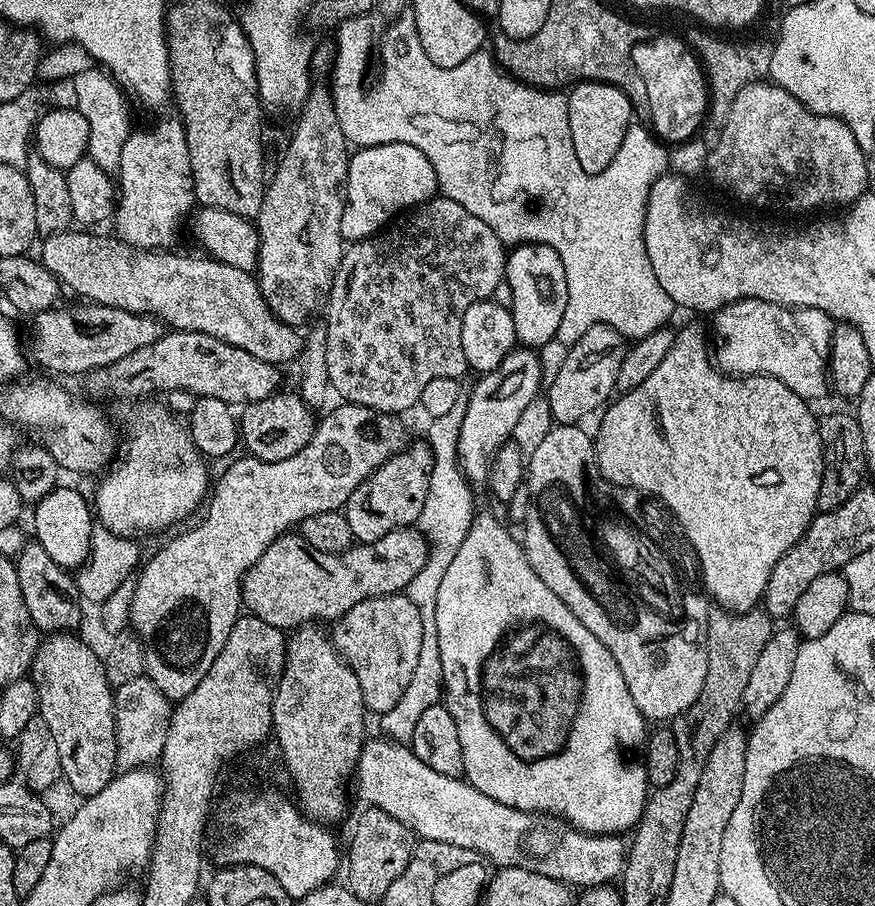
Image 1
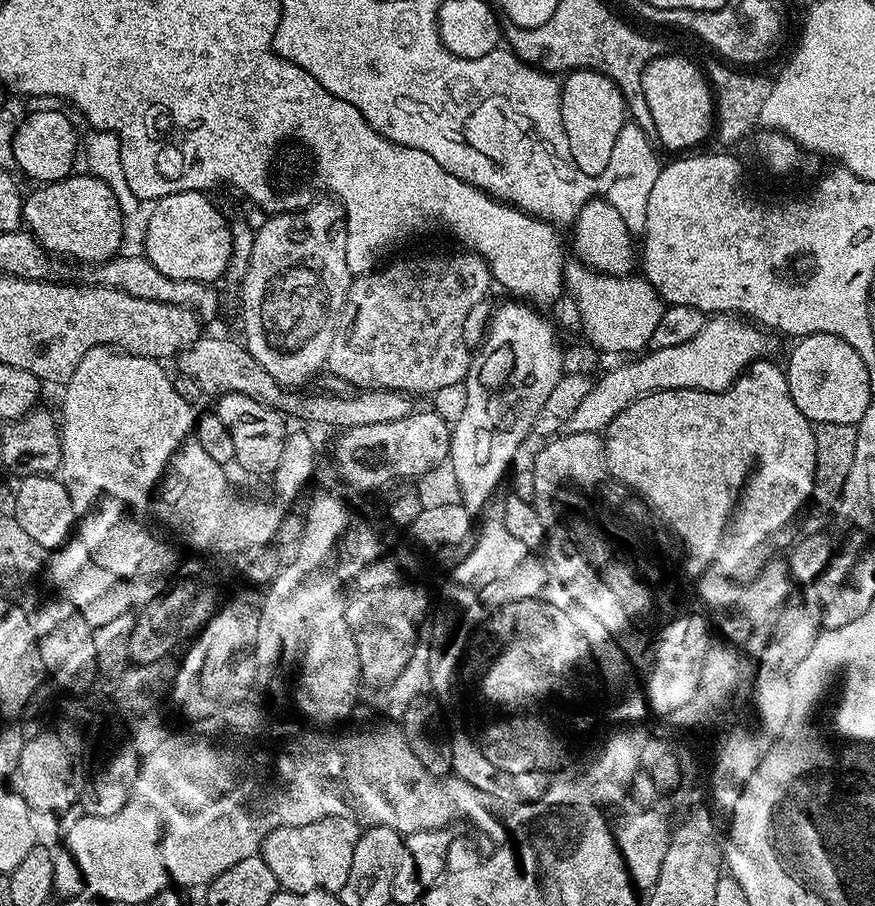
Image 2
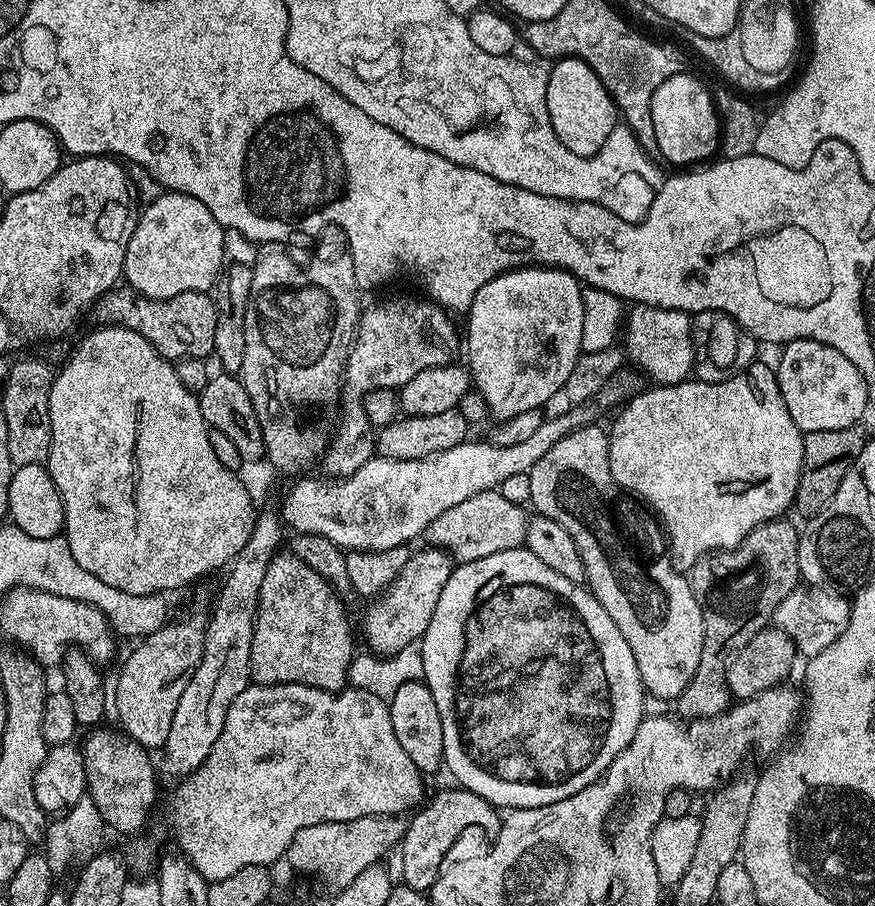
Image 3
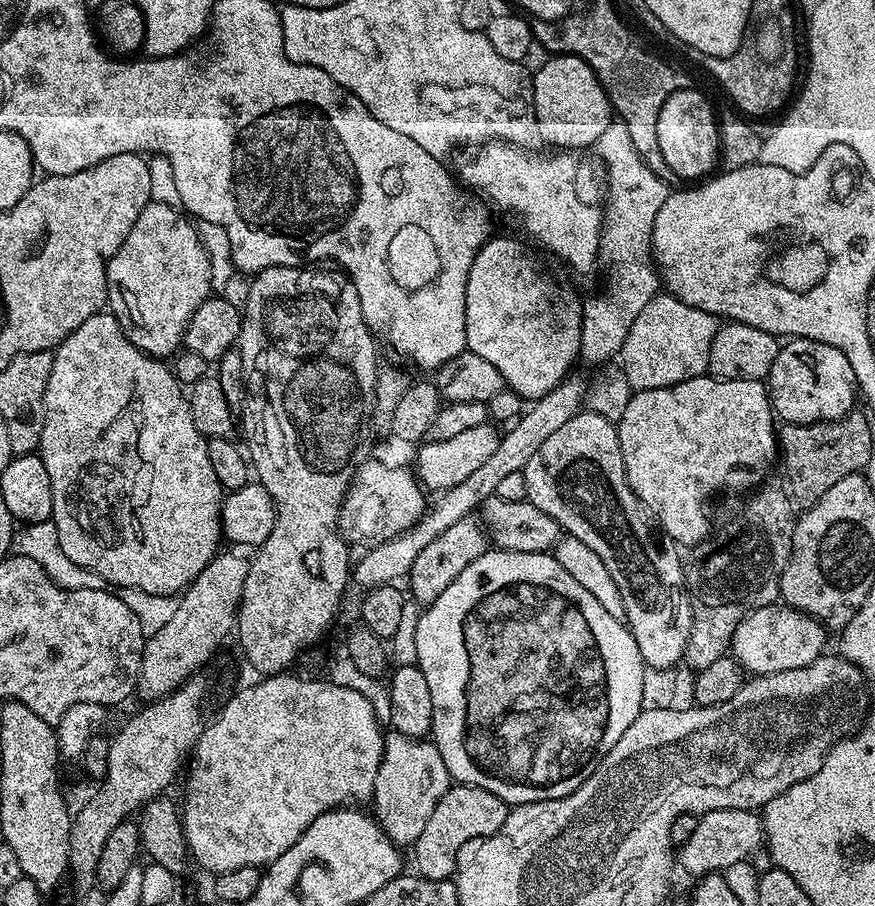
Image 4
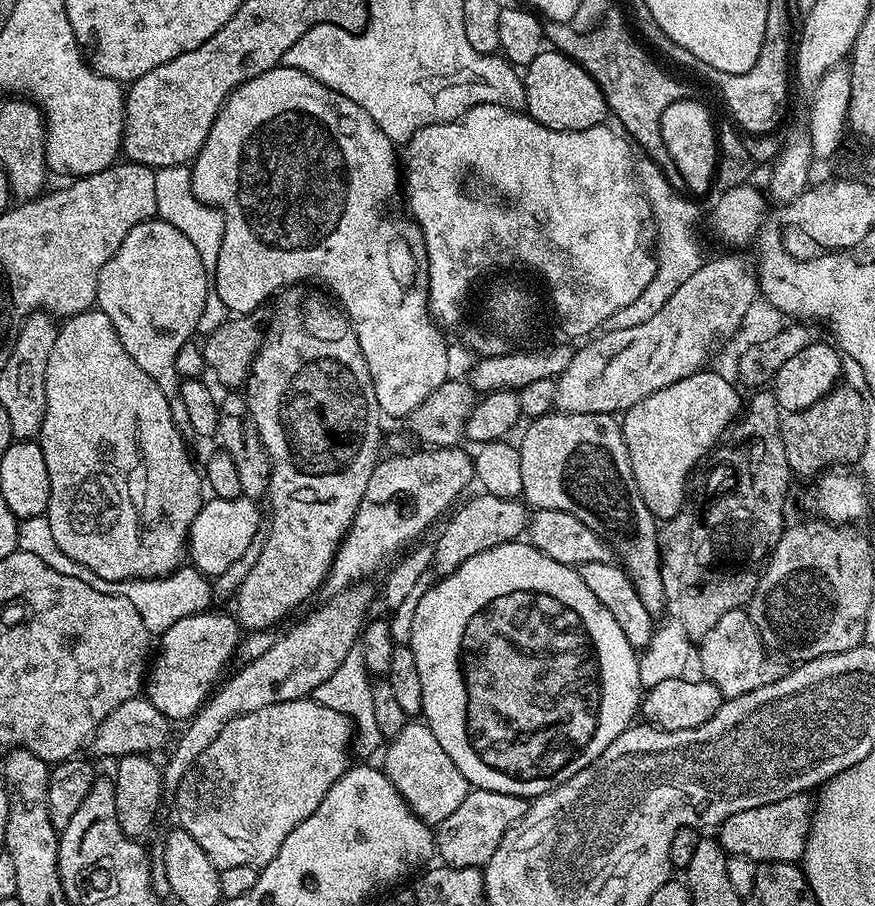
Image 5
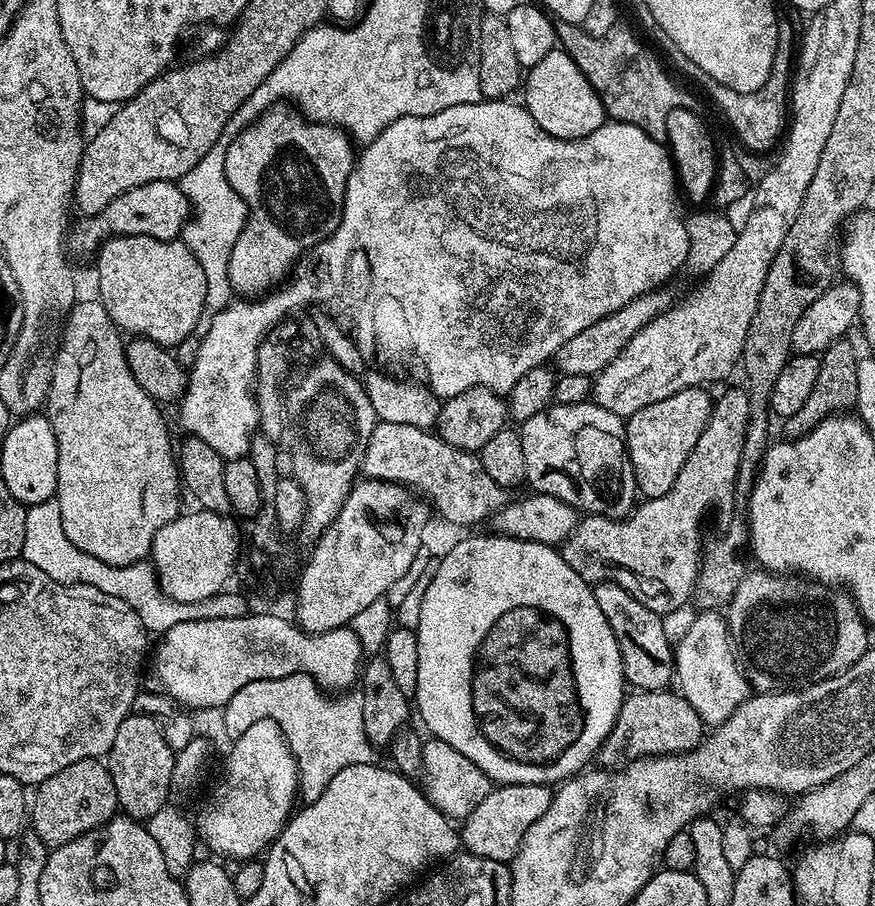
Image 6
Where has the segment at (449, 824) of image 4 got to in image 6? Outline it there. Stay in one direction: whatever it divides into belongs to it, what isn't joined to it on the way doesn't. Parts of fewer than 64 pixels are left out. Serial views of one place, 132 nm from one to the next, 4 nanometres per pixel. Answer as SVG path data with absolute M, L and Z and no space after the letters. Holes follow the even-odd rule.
M502 784L493 787L492 792L490 794L486 794L486 798L482 798L482 802L478 802L478 806L474 806L474 810L470 810L470 814L465 816L462 823L459 825L458 835L463 851L470 852L474 856L490 858L491 860L503 860L505 862L512 861L512 859L516 857L516 850L522 842L522 838L526 834L526 830L528 830L530 826L534 826L534 822L538 822L538 818L542 818L542 814L544 814L546 810L550 808L550 802L552 801L553 795L553 789L547 784Z

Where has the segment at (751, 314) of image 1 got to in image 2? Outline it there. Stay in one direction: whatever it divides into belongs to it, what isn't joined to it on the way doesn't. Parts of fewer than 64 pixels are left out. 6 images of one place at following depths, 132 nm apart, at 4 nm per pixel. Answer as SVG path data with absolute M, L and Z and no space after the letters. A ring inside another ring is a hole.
M712 314L705 319L702 330L682 346L654 348L637 355L629 364L612 368L600 381L593 383L578 410L571 414L564 432L603 433L626 406L652 392L693 388L703 392L724 392L768 348L769 333L736 314Z

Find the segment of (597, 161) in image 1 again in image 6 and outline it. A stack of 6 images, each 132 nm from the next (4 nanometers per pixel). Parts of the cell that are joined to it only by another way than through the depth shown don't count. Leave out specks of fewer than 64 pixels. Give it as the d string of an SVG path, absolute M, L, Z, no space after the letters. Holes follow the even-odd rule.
M554 50L546 54L542 62L527 69L526 79L522 84L523 92L522 103L534 118L534 122L538 122L538 126L542 126L542 130L546 130L546 134L554 138L586 138L606 123L603 102L598 98L594 86L590 86L586 74L578 70L574 58L570 58L566 51Z

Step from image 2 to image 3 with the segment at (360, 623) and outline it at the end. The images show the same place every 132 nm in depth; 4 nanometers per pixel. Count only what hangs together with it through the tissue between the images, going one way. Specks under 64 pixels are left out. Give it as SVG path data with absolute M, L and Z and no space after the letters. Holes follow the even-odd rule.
M428 546L425 549L425 552L413 551L406 566L402 566L402 574L398 574L390 587L369 603L372 605L364 616L364 640L381 658L398 654L402 646L415 644L426 634L430 618L434 618L434 606L438 606L442 589L450 582L454 567L452 557L442 548Z

